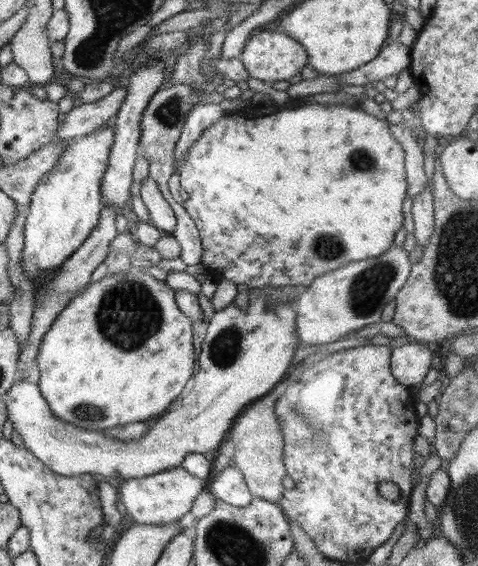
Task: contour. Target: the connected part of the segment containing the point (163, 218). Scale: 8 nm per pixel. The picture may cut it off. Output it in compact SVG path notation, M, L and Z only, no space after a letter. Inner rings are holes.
M149 177L142 180L139 196L146 205L153 225L159 231L164 231L167 235L171 235L176 226L176 215L174 214L174 209L160 192L156 181Z

